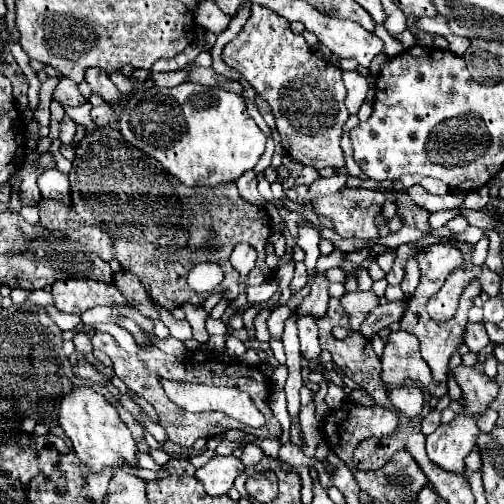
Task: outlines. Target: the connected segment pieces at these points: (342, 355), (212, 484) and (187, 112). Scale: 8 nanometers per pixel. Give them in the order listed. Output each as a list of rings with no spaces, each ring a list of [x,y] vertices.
[[[332,299],[328,313],[317,321],[319,342],[320,345],[322,345],[322,349],[330,351],[332,361],[344,371],[344,375],[350,377],[352,381],[360,383],[359,385],[363,389],[374,395],[374,399],[376,399],[376,403],[378,403],[380,407],[392,409],[390,403],[388,403],[388,397],[386,397],[386,389],[384,389],[384,385],[380,383],[380,359],[378,359],[378,355],[374,353],[370,341],[368,341],[362,333],[358,333],[358,331],[352,331],[352,333],[350,333],[346,339],[342,339],[342,341],[338,341],[338,339],[332,337],[332,327],[334,327],[334,325],[344,325],[344,321],[346,321],[346,319],[344,319],[344,309],[342,309],[340,301],[338,301],[338,299]]]
[[[216,455],[204,467],[196,469],[196,477],[204,483],[208,495],[224,495],[234,485],[234,479],[244,473],[246,465],[234,455]]]
[[[186,81],[178,87],[152,87],[134,93],[126,101],[118,125],[122,137],[130,145],[158,159],[168,173],[172,173],[180,183],[188,187],[214,187],[220,183],[236,181],[244,171],[256,167],[266,149],[266,135],[248,115],[242,95],[218,87],[204,87],[192,81]]]

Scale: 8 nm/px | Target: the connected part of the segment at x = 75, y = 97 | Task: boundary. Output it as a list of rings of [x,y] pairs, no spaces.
[[[62,77],[60,79],[60,83],[56,85],[56,89],[54,89],[54,97],[62,103],[62,105],[82,105],[82,103],[86,103],[86,99],[84,99],[84,95],[80,93],[80,89],[78,89],[78,85],[74,83],[74,81],[68,81],[66,77]]]

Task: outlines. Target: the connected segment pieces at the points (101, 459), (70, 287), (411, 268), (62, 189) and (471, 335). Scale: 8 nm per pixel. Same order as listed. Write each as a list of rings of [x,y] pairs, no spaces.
[[[74,385],[68,395],[64,395],[58,403],[58,423],[72,441],[74,453],[82,463],[90,465],[94,471],[100,471],[106,465],[120,467],[124,463],[136,465],[136,443],[130,435],[130,429],[118,417],[118,411],[112,403],[108,403],[94,387],[90,385]]]
[[[60,279],[52,285],[56,307],[64,313],[84,313],[96,305],[126,303],[114,285],[104,285],[96,279]]]
[[[410,257],[408,259],[408,265],[406,265],[406,275],[404,275],[404,281],[402,281],[402,291],[404,291],[404,297],[412,297],[412,293],[416,291],[416,285],[418,285],[418,277],[420,277],[420,271],[418,271],[418,263],[416,263],[416,257]]]
[[[58,169],[44,171],[38,177],[38,187],[40,187],[42,197],[52,197],[52,199],[58,199],[58,201],[62,201],[66,205],[70,203],[70,181]]]
[[[468,323],[468,329],[466,329],[466,335],[464,335],[464,343],[470,347],[470,351],[482,351],[490,339],[488,339],[488,333],[484,329],[482,323]]]

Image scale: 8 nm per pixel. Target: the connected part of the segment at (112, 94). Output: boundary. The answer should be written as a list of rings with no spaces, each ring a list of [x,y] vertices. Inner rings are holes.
[[[88,67],[86,69],[86,81],[88,81],[88,85],[92,87],[94,93],[98,93],[98,95],[102,95],[106,99],[106,103],[116,103],[116,99],[120,97],[120,91],[110,81],[110,75],[104,73],[104,69]]]

